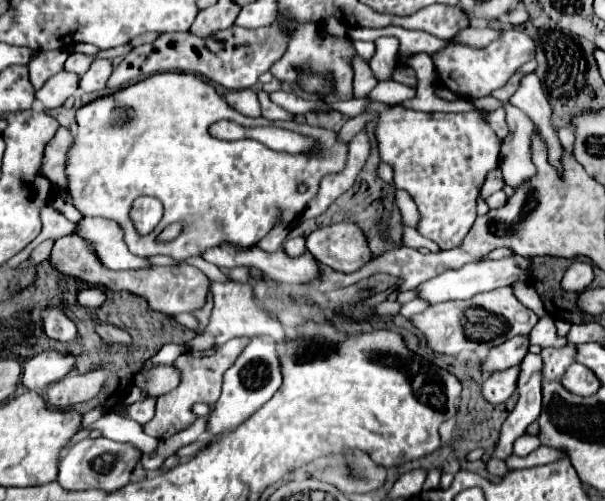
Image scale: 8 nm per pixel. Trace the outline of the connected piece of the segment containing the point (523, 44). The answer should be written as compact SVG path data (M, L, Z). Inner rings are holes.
M519 29L503 31L501 39L493 41L485 49L471 49L465 45L449 45L447 49L433 55L439 83L451 89L457 97L485 97L495 89L501 89L515 71L535 57L535 41Z

